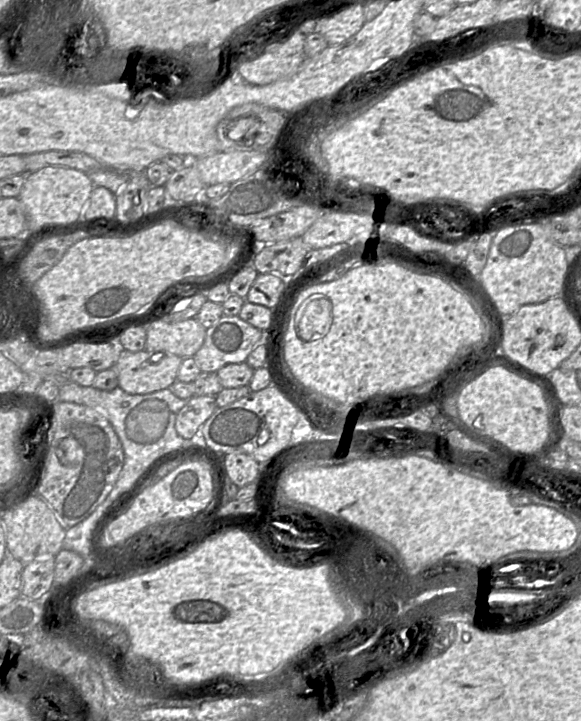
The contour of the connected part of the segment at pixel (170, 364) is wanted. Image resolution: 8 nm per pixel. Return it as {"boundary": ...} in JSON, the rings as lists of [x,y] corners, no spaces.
{"boundary":[[[120,350],[112,368],[117,374],[118,387],[128,394],[144,395],[170,388],[177,380],[182,359],[170,353]]]}

